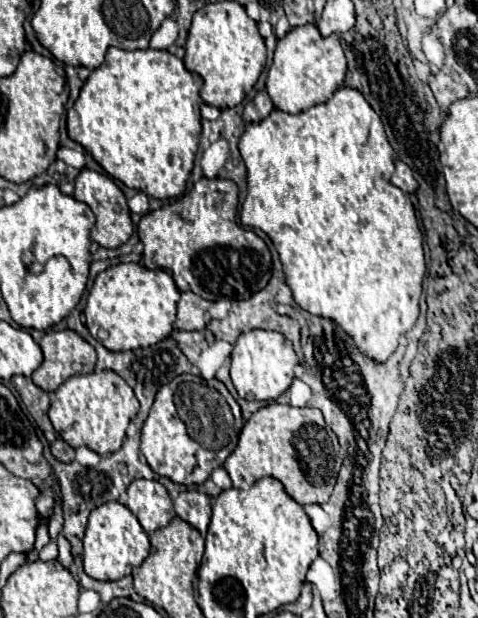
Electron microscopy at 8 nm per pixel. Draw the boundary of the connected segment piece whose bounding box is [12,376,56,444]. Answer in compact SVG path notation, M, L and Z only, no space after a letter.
M14 376L12 378L14 382L14 388L18 390L22 402L26 404L28 412L34 416L36 424L42 428L46 440L52 444L56 440L56 432L48 420L48 406L50 406L50 398L48 398L48 392L44 392L42 388L38 388L32 378L26 378L26 376Z

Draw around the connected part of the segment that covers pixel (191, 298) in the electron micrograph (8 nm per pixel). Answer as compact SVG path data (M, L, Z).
M182 292L177 303L175 328L178 330L202 330L210 322L210 302L194 292Z

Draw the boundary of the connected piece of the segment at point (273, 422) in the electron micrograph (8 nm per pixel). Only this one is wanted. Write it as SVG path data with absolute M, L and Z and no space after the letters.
M270 402L254 412L244 424L240 440L234 452L226 458L224 468L228 470L234 488L250 488L256 480L274 476L298 504L306 506L324 504L330 498L342 460L340 444L334 432L326 426L320 410Z

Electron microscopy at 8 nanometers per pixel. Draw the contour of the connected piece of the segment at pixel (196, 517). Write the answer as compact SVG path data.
M186 490L180 492L178 498L174 500L174 510L176 514L186 520L190 526L194 526L200 534L206 534L206 528L210 524L212 508L210 508L210 496L198 490Z

